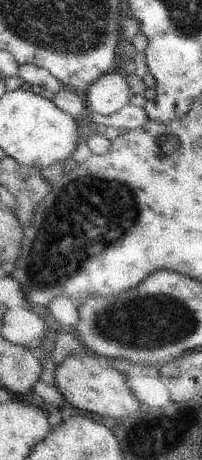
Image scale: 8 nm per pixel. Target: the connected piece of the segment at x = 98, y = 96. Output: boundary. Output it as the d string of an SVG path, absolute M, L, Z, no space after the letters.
M120 68L102 74L83 94L88 112L112 115L132 97L127 78Z

